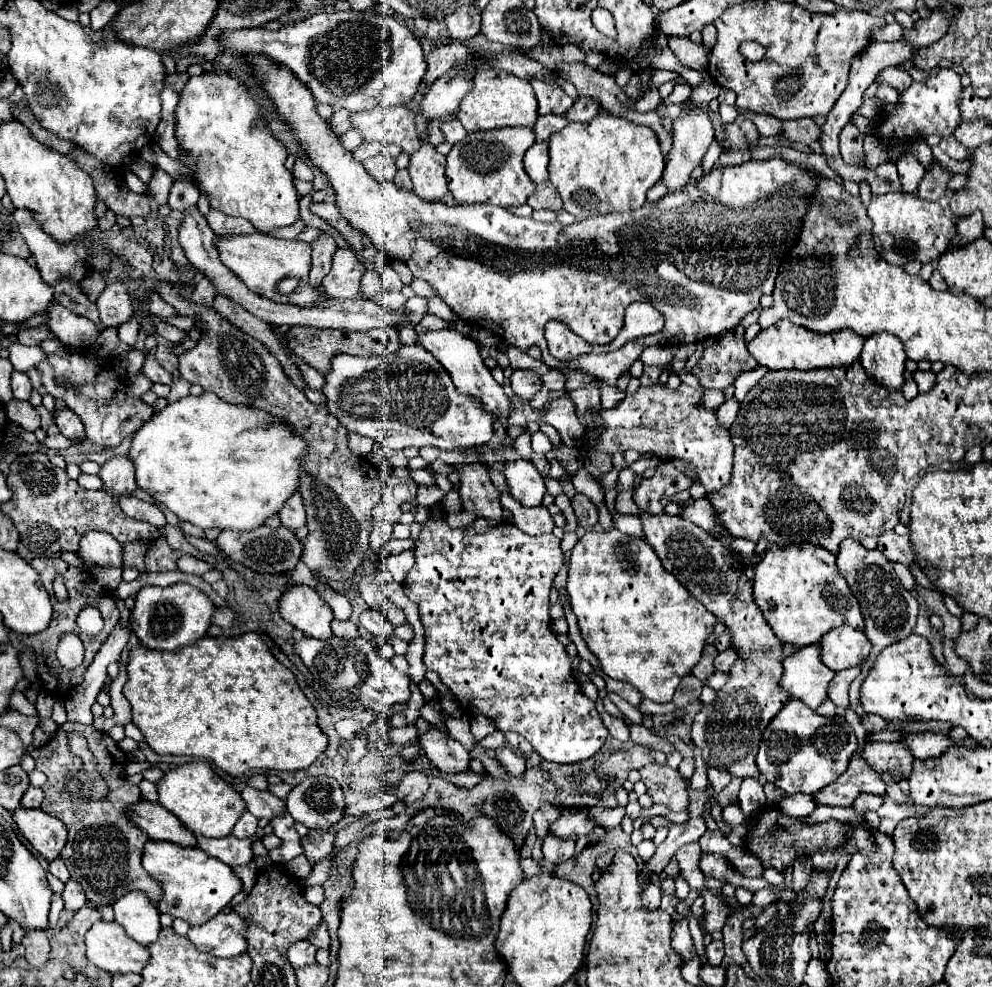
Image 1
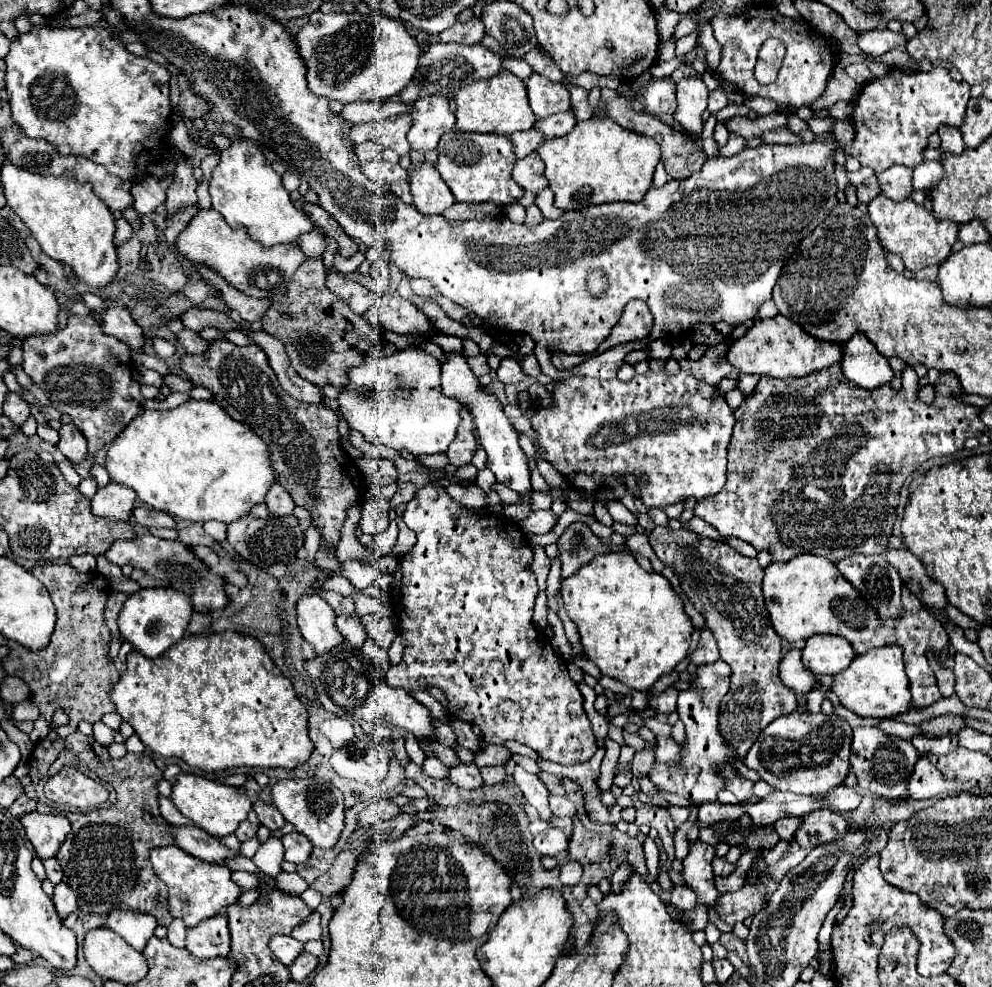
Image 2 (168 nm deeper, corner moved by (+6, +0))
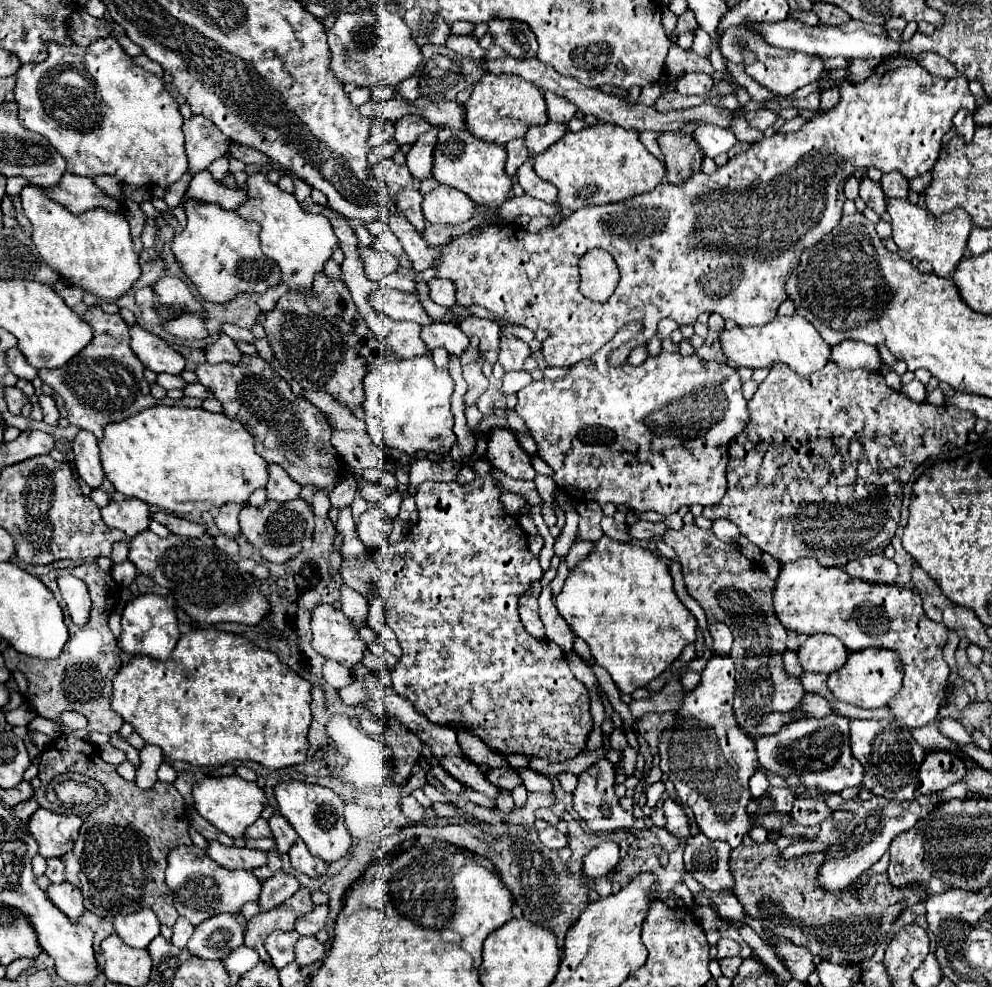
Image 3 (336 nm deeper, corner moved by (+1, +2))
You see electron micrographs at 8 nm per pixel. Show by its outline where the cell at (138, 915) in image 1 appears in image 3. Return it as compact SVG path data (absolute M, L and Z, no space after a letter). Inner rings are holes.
M144 907L130 915L116 915L114 929L130 947L146 949L150 941L160 935L160 921L150 907Z

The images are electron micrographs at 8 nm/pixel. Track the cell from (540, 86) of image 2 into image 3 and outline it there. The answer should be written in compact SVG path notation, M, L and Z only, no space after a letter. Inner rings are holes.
M542 91L544 93L544 99L546 99L546 105L548 105L548 119L550 121L556 121L556 123L568 123L574 113L578 111L576 105L572 105L568 99L552 93L552 91Z

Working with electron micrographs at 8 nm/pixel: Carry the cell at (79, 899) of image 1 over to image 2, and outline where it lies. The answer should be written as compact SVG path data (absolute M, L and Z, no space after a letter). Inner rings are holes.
M65 883L55 885L53 903L55 903L55 909L57 909L57 913L61 915L61 919L65 919L69 913L73 913L73 911L77 909L75 891L73 891L69 885L65 885Z

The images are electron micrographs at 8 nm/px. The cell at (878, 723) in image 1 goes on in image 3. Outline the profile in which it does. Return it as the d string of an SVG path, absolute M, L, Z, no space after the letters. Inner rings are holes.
M952 717L940 721L940 733L944 733L946 737L950 737L952 741L956 741L958 745L964 745L964 743L972 743L972 735Z

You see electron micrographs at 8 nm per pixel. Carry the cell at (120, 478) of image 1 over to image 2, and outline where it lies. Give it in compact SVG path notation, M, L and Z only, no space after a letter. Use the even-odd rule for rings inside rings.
M109 483L107 487L99 489L97 495L91 499L93 515L111 519L111 521L129 521L131 511L135 509L135 491L129 487L121 487L117 483Z

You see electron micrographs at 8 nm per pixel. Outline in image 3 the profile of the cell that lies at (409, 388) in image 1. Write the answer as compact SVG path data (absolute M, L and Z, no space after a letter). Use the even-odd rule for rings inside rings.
M420 355L412 359L390 359L384 365L376 367L364 377L364 421L366 421L366 431L370 439L378 447L392 447L398 449L406 455L414 455L416 451L434 451L448 455L450 447L456 443L456 435L452 431L454 427L454 415L450 409L450 399L454 393L454 379L450 377L448 369L440 369L434 365L432 355Z

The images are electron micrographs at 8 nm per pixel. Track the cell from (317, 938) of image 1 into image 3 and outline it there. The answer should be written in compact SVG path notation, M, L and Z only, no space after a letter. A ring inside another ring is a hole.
M316 905L310 913L306 913L306 917L300 917L300 921L296 921L296 931L308 937L316 935L320 929L324 929L326 917L328 917L328 905Z

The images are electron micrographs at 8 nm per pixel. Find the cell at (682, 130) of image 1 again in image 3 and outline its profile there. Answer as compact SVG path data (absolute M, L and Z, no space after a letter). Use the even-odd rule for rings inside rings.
M686 73L676 81L676 91L682 95L708 95L714 89L714 81L706 73Z

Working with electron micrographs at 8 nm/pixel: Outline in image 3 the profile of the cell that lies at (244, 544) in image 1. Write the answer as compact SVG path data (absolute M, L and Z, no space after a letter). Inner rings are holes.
M294 499L294 501L288 501L288 503L266 501L264 507L246 505L240 511L240 527L242 527L242 535L248 539L248 543L254 549L258 549L260 555L266 561L286 563L296 553L302 551L304 539L312 537L312 531L314 531L314 513L310 511L310 505L304 503L302 499Z

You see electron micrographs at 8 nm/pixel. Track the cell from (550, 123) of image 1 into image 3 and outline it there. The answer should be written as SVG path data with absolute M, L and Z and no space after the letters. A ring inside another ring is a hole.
M512 139L506 143L506 151L508 151L508 161L506 161L506 173L510 177L514 177L516 169L530 157L528 155L528 147L524 143L524 139Z

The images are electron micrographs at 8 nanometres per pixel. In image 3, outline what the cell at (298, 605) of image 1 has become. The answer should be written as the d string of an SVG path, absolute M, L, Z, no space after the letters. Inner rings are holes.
M322 603L312 611L312 647L330 657L344 667L352 667L354 663L362 661L366 651L364 641L358 635L354 623L344 617L342 611L334 609L330 603Z

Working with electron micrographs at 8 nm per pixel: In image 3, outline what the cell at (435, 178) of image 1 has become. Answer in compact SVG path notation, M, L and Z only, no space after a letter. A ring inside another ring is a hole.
M438 185L430 193L424 195L422 211L426 221L454 225L468 221L474 213L474 203L466 193L452 189L448 185Z

